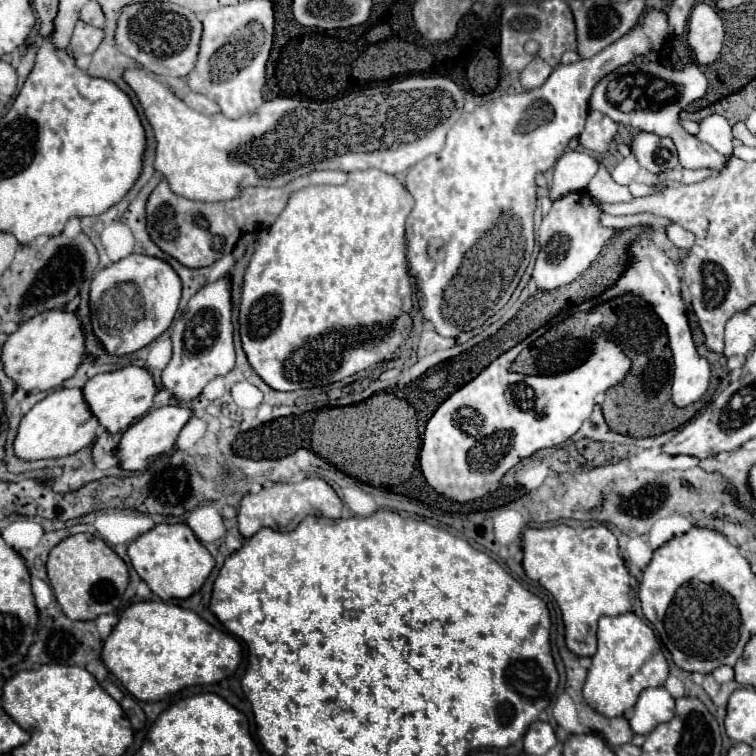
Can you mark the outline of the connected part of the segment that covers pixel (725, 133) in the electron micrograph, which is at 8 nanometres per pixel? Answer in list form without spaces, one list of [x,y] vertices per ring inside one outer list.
[[[709,115],[701,121],[701,131],[697,135],[701,141],[709,143],[715,151],[719,151],[723,157],[731,157],[733,153],[733,135],[731,125],[721,115]]]

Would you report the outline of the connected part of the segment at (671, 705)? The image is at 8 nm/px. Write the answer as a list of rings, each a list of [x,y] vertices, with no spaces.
[[[649,687],[639,695],[639,701],[629,719],[633,733],[649,735],[659,723],[667,723],[675,715],[675,699],[665,687]]]

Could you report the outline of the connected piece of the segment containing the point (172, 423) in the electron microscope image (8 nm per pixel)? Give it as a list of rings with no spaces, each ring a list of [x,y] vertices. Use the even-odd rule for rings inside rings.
[[[169,405],[169,407],[155,409],[155,411],[147,413],[145,417],[141,417],[139,421],[135,421],[131,427],[127,427],[121,433],[121,439],[117,443],[115,457],[119,461],[119,467],[125,469],[125,471],[141,471],[155,459],[155,455],[169,453],[173,449],[175,441],[177,441],[179,431],[183,429],[183,425],[189,419],[191,419],[191,411],[189,409],[179,407],[179,405]]]

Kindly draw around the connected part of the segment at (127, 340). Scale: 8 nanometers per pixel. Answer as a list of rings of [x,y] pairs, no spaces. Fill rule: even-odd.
[[[129,255],[101,269],[89,289],[89,305],[93,313],[93,335],[107,355],[127,355],[143,349],[169,329],[181,299],[181,281],[177,273],[163,261],[149,255]],[[121,283],[131,283],[131,291],[109,291]]]

